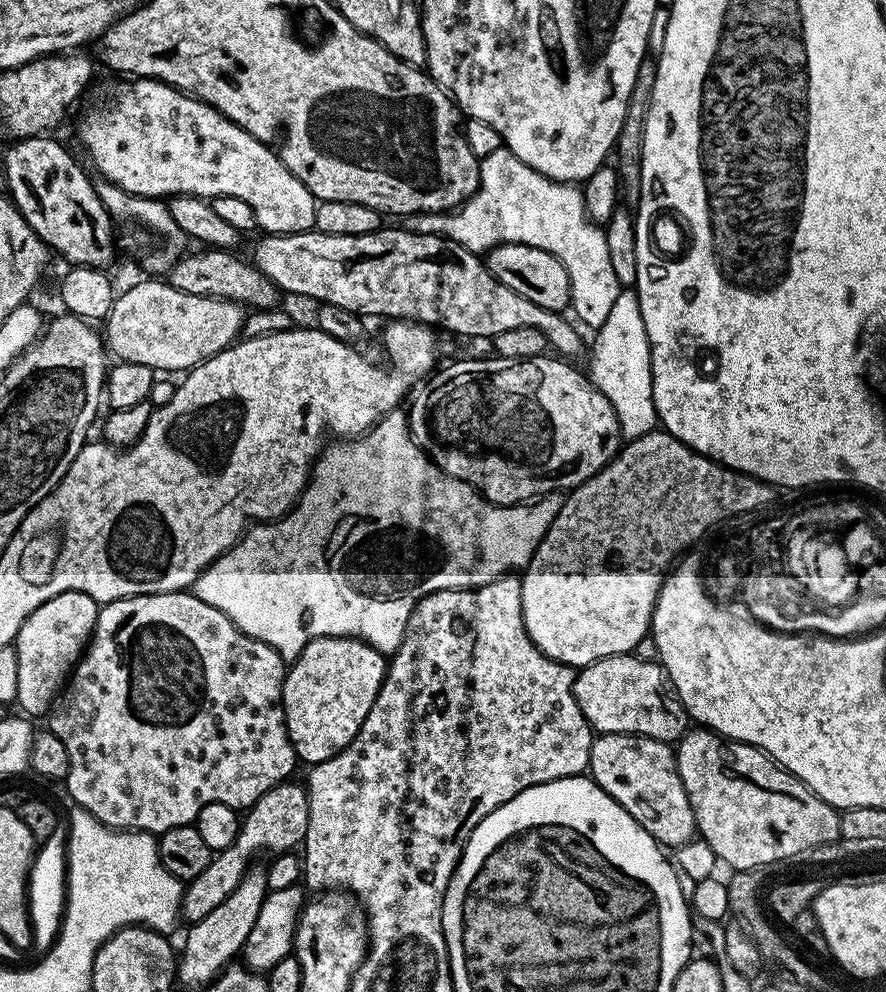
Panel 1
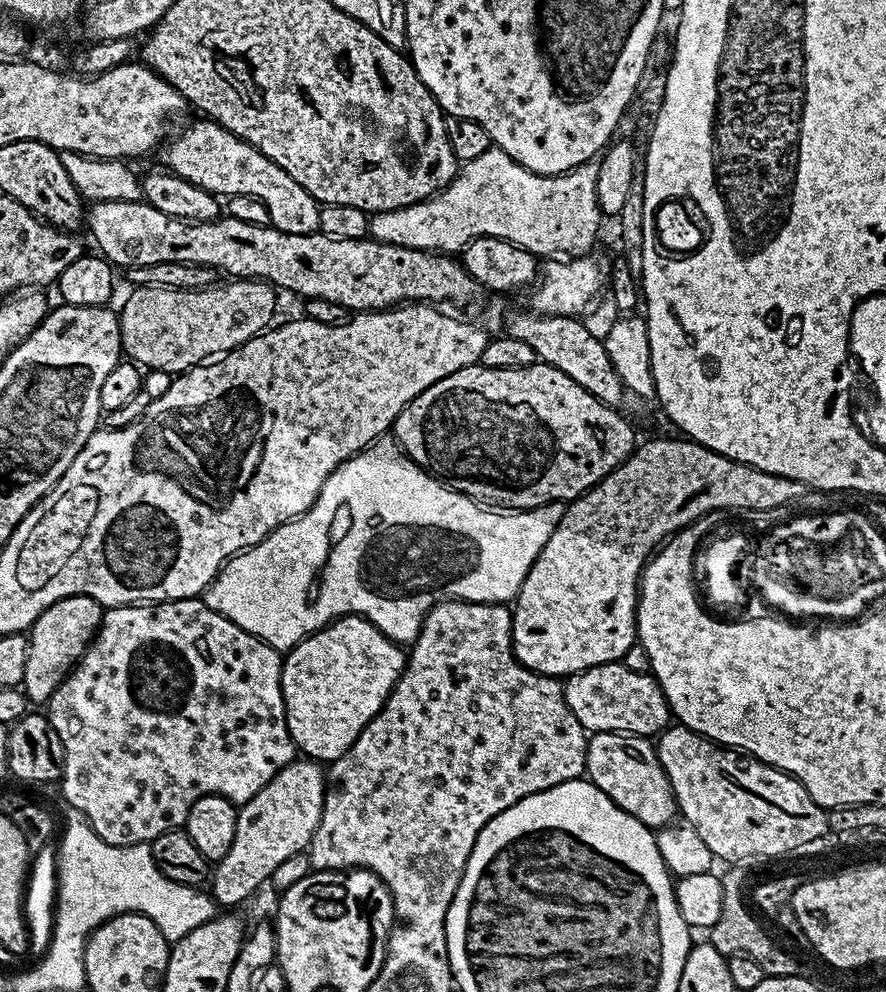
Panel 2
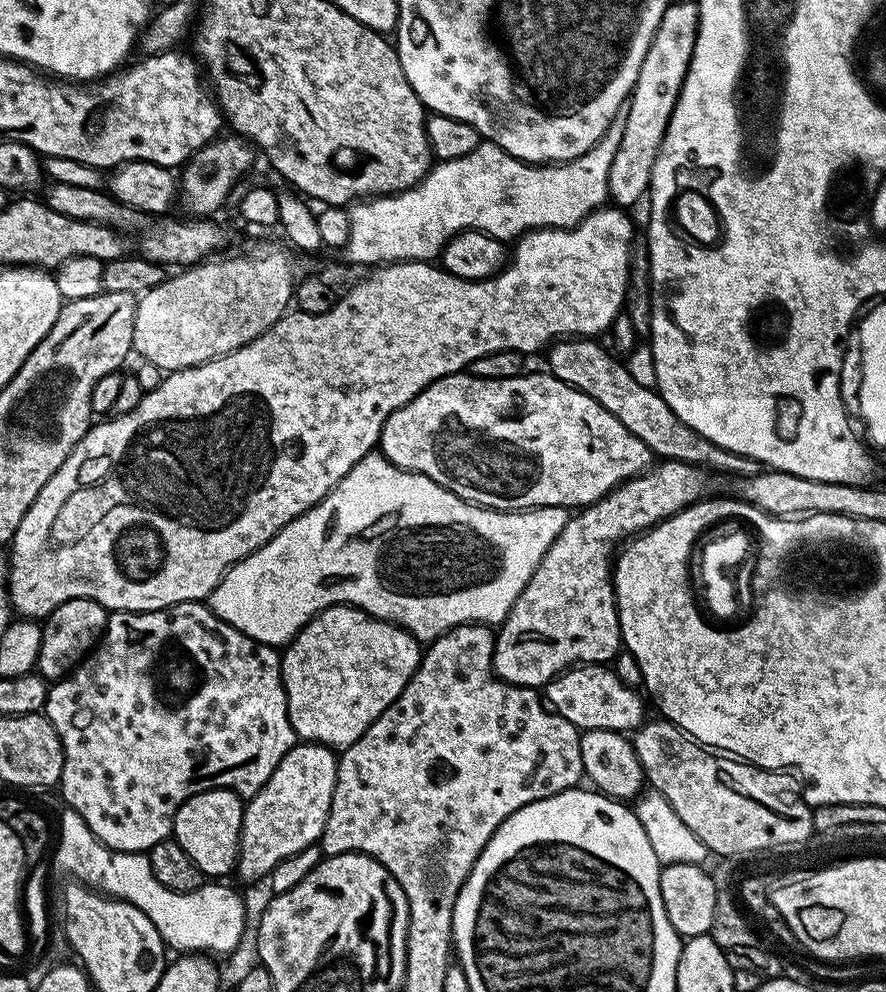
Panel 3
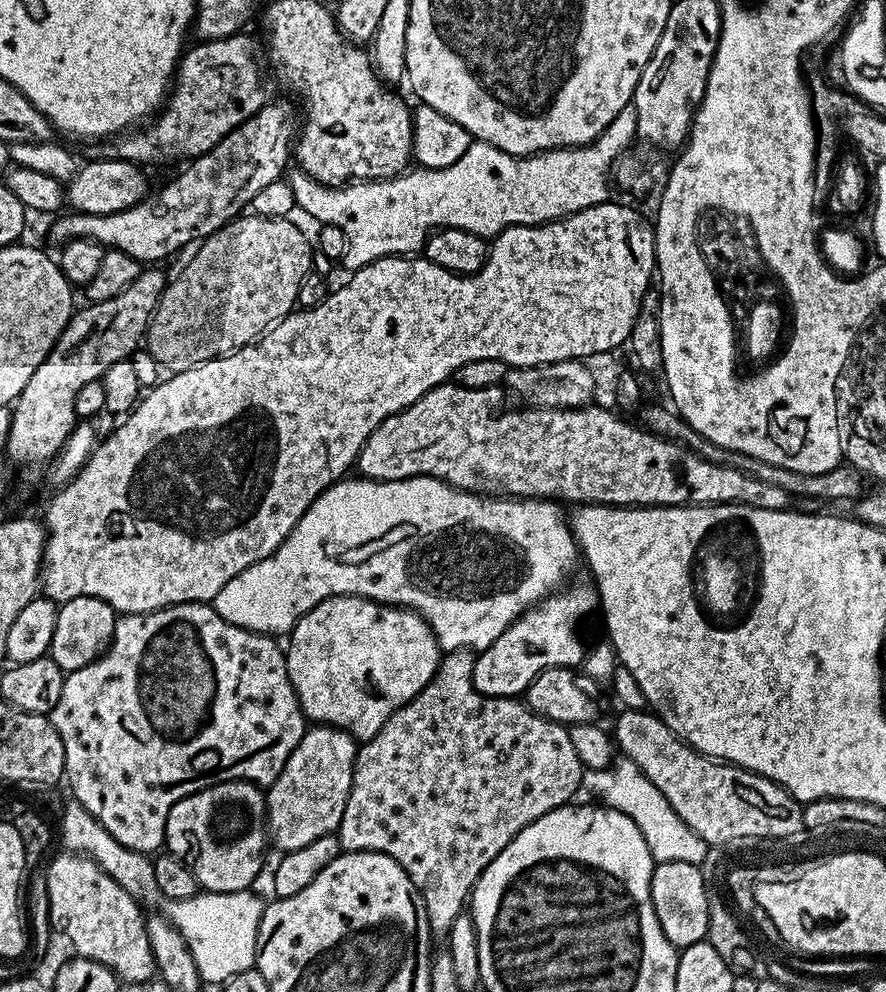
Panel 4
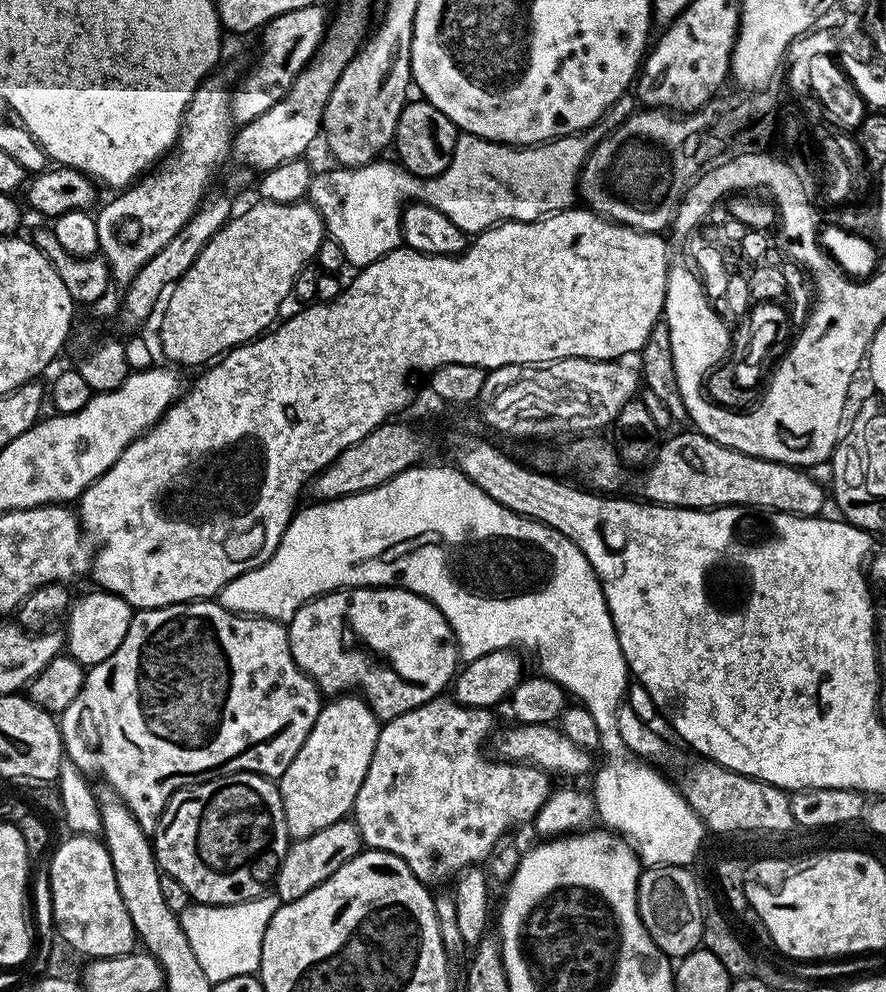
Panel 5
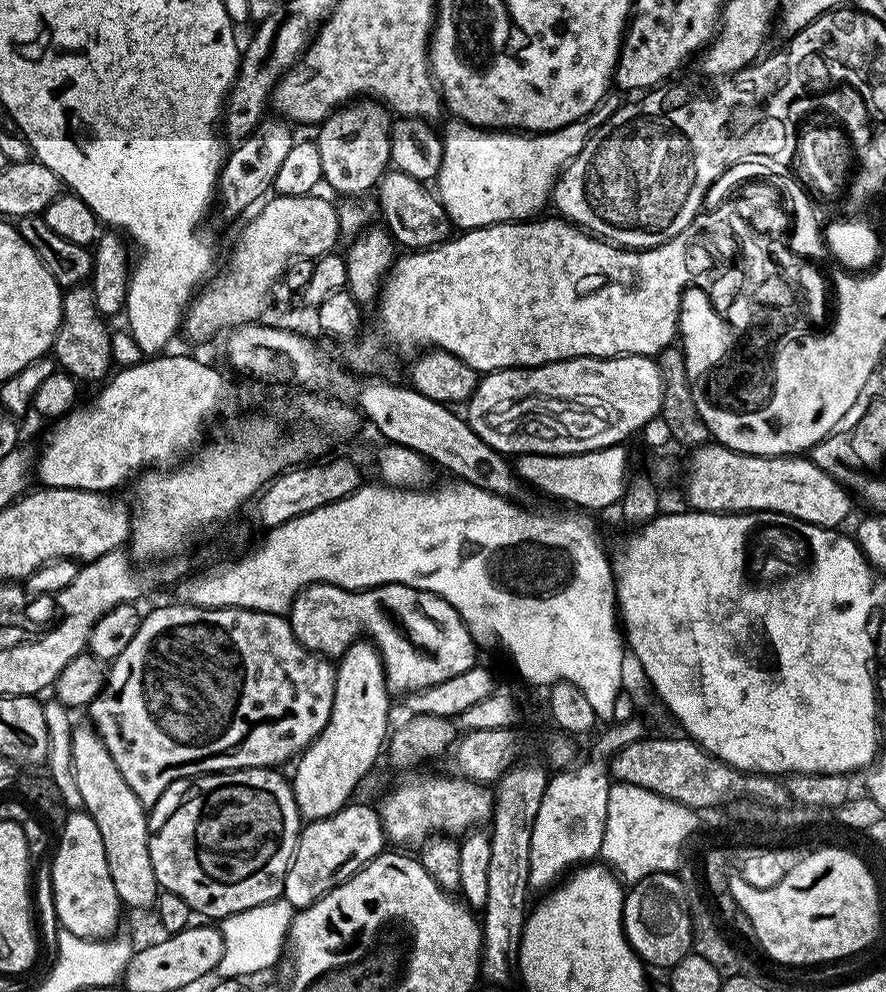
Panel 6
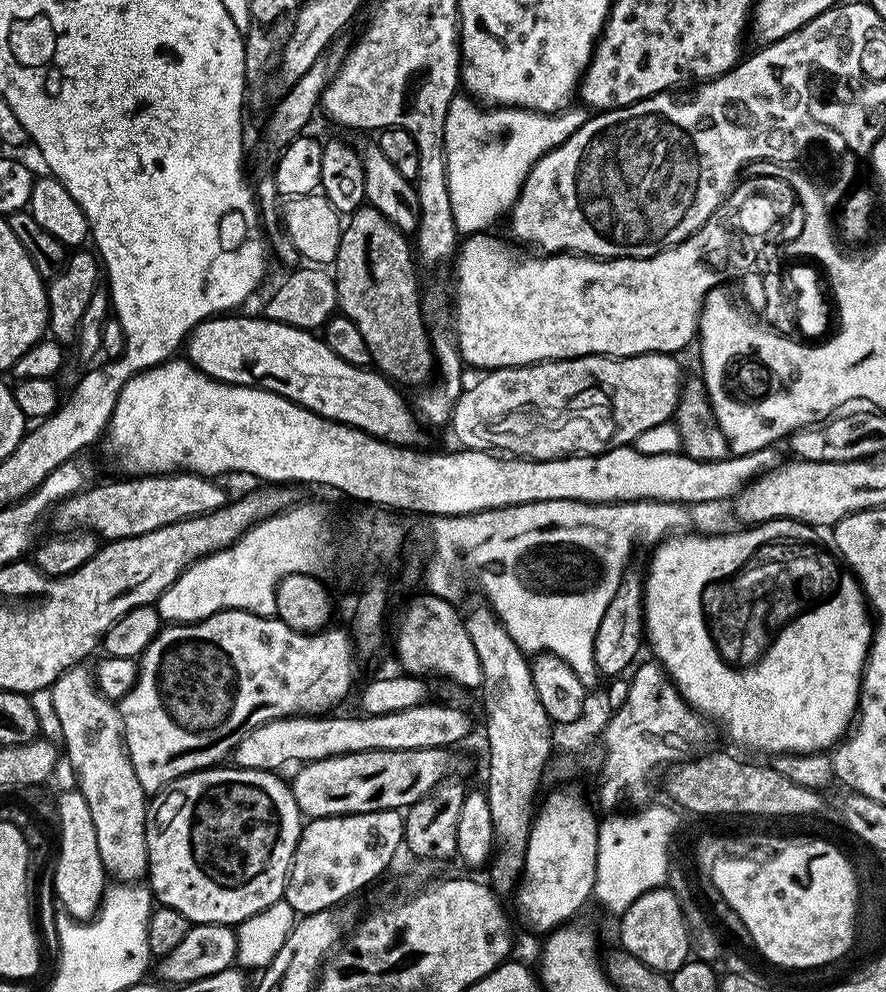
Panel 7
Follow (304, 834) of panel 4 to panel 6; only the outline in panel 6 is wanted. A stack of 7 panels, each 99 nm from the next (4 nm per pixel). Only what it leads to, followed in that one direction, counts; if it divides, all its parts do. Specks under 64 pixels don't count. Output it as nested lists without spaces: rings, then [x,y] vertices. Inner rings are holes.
[[[367,638],[355,640],[335,665],[334,702],[324,729],[295,761],[296,773],[290,776],[294,802],[305,821],[321,820],[353,799],[352,791],[371,770],[390,736],[388,696],[384,663],[375,644]]]

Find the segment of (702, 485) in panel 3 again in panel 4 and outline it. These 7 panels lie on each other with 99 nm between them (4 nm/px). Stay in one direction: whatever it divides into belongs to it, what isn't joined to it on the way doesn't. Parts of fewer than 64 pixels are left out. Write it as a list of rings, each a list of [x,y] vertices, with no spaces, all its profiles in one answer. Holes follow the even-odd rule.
[[[545,595],[536,601],[531,608],[525,608],[513,620],[512,625],[492,643],[489,648],[479,653],[476,665],[470,669],[472,687],[485,698],[516,698],[527,693],[528,688],[538,674],[548,668],[567,668],[583,665],[586,660],[586,647],[580,641],[580,624],[572,620],[572,600],[568,596]]]

